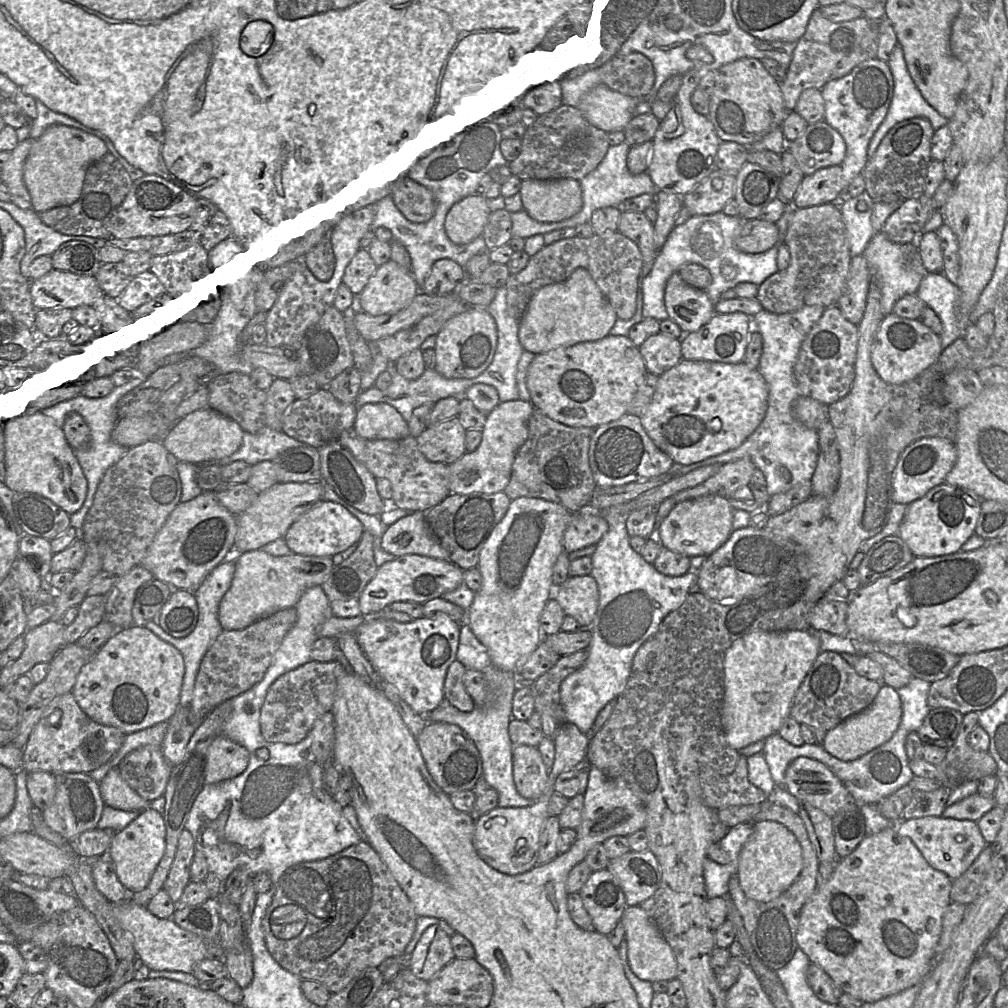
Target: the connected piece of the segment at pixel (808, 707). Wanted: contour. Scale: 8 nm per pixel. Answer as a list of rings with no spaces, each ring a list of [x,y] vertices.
[[[821,652],[796,692],[790,716],[799,724],[808,725],[816,735],[817,743],[822,744],[831,729],[869,707],[883,684],[857,674],[839,653]]]

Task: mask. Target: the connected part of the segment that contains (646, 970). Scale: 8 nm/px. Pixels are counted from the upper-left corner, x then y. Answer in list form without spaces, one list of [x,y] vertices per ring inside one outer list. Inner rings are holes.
[[[627,906],[621,922],[625,928],[628,963],[632,972],[639,979],[651,983],[675,979],[677,977],[677,961],[672,948],[648,914],[640,906]]]

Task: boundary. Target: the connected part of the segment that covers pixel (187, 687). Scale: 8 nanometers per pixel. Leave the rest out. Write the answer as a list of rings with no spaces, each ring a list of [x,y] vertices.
[[[235,553],[231,554],[229,557],[225,557],[225,559],[208,574],[200,587],[194,592],[198,605],[199,615],[197,624],[189,635],[185,637],[174,637],[171,634],[168,634],[156,620],[146,621],[145,626],[150,631],[152,631],[162,640],[175,646],[182,653],[185,665],[185,673],[180,693],[179,705],[181,707],[189,706],[201,660],[212,643],[224,630],[219,620],[219,603],[231,586],[235,572],[235,560],[237,556],[237,553]]]

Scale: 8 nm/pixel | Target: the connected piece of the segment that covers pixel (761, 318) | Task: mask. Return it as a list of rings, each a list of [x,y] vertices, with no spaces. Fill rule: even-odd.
[[[804,306],[792,313],[774,314],[761,309],[751,317],[752,330],[756,330],[762,336],[762,354],[758,371],[768,386],[768,407],[765,417],[740,447],[698,462],[699,468],[748,459],[765,476],[766,489],[770,496],[786,492],[795,485],[812,484],[818,461],[819,442],[816,431],[798,421],[792,412],[792,405],[799,397],[794,378],[794,365],[802,342],[824,310],[825,308],[821,306]],[[780,468],[789,471],[789,481],[780,476]]]

